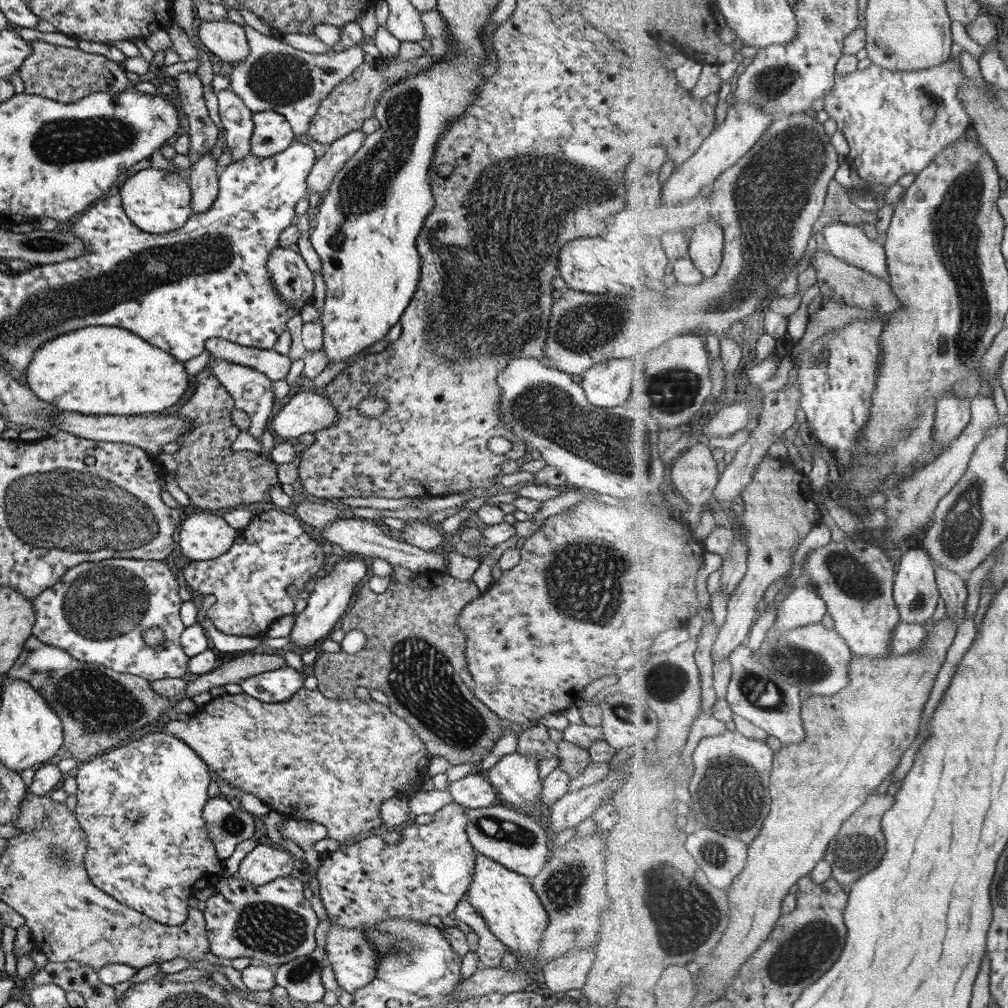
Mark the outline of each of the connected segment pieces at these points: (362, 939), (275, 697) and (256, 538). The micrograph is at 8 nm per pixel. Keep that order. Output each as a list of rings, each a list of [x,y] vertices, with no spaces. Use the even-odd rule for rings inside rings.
[[[329,922],[325,944],[325,958],[333,969],[339,993],[347,992],[353,995],[357,989],[369,984],[374,979],[378,967],[378,954],[374,946],[368,943],[363,929],[347,930],[338,924]]]
[[[285,665],[242,679],[238,684],[243,693],[263,703],[289,701],[302,687],[304,677],[295,669]]]
[[[276,508],[276,510],[271,509],[261,513],[254,513],[249,524],[243,530],[238,531],[233,544],[229,547],[229,550],[226,550],[223,554],[217,556],[217,558],[203,561],[189,561],[188,565],[183,568],[183,578],[185,579],[186,584],[188,584],[188,588],[190,588],[191,592],[202,594],[206,599],[202,618],[209,620],[209,622],[211,622],[211,624],[223,634],[233,636],[250,636],[255,638],[263,637],[269,626],[284,614],[293,613],[293,603],[297,600],[297,598],[299,598],[302,588],[305,588],[305,582],[307,582],[307,580],[311,578],[315,572],[319,572],[321,568],[323,568],[323,553],[321,552],[321,549],[319,549],[315,539],[313,537],[309,537],[309,534],[303,531],[303,528],[299,525],[298,520],[292,513],[290,513],[290,511]],[[289,584],[293,584],[293,586],[297,588],[297,597],[287,595],[285,588],[287,588]]]

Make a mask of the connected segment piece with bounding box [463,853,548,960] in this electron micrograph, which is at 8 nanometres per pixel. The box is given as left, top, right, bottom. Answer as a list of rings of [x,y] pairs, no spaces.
[[[474,853],[474,873],[463,898],[483,918],[490,933],[518,958],[536,958],[541,933],[547,928],[548,916],[533,892],[530,879],[513,872],[485,855]]]

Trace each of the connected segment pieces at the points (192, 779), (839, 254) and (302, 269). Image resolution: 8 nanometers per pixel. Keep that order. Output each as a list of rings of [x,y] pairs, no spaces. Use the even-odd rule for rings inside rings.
[[[164,731],[149,732],[145,736],[141,736],[139,740],[135,740],[134,742],[128,741],[123,746],[109,749],[102,754],[97,754],[87,762],[79,764],[78,769],[72,774],[76,784],[76,803],[73,812],[80,826],[79,830],[85,834],[86,851],[83,862],[87,876],[93,883],[93,886],[96,886],[117,902],[148,916],[155,922],[169,926],[182,924],[187,918],[187,900],[189,900],[189,897],[193,897],[194,893],[197,890],[201,890],[201,888],[213,887],[221,876],[223,876],[223,859],[216,857],[213,843],[211,843],[209,834],[205,830],[205,823],[202,817],[202,808],[208,799],[207,787],[210,783],[208,770],[208,766],[203,764],[197,753],[189,749],[189,746],[186,746],[185,742],[181,742],[177,738],[173,738],[173,736],[166,735]]]
[[[831,222],[821,230],[825,248],[834,256],[881,278],[889,278],[887,254],[883,243],[874,242],[867,234],[843,222]]]
[[[277,248],[273,250],[265,263],[271,286],[279,298],[295,312],[312,303],[313,279],[305,262],[296,249]]]

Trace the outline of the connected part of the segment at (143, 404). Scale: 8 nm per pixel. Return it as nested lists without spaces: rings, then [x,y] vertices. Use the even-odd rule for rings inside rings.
[[[84,326],[83,328],[69,332],[69,334],[55,335],[55,338],[51,338],[49,342],[43,342],[37,347],[35,354],[31,356],[29,364],[27,364],[27,370],[24,372],[25,384],[27,388],[41,401],[52,404],[59,410],[67,412],[76,412],[86,415],[117,415],[117,416],[133,416],[133,415],[151,415],[156,412],[165,410],[173,404],[177,404],[180,396],[185,394],[185,390],[193,381],[189,377],[184,369],[183,362],[173,359],[173,355],[151,346],[148,342],[145,342],[143,338],[139,338],[136,334],[129,332],[128,330],[117,328],[116,326]]]

